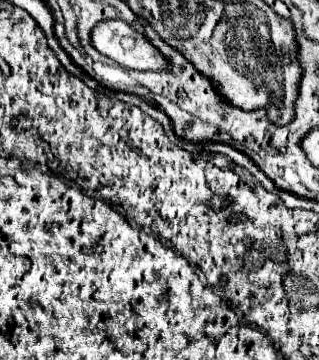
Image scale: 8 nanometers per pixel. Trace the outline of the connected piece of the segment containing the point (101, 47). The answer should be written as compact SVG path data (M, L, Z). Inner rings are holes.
M103 20L91 32L93 46L107 58L131 70L165 70L167 56L151 44L145 34L137 34L123 20Z

